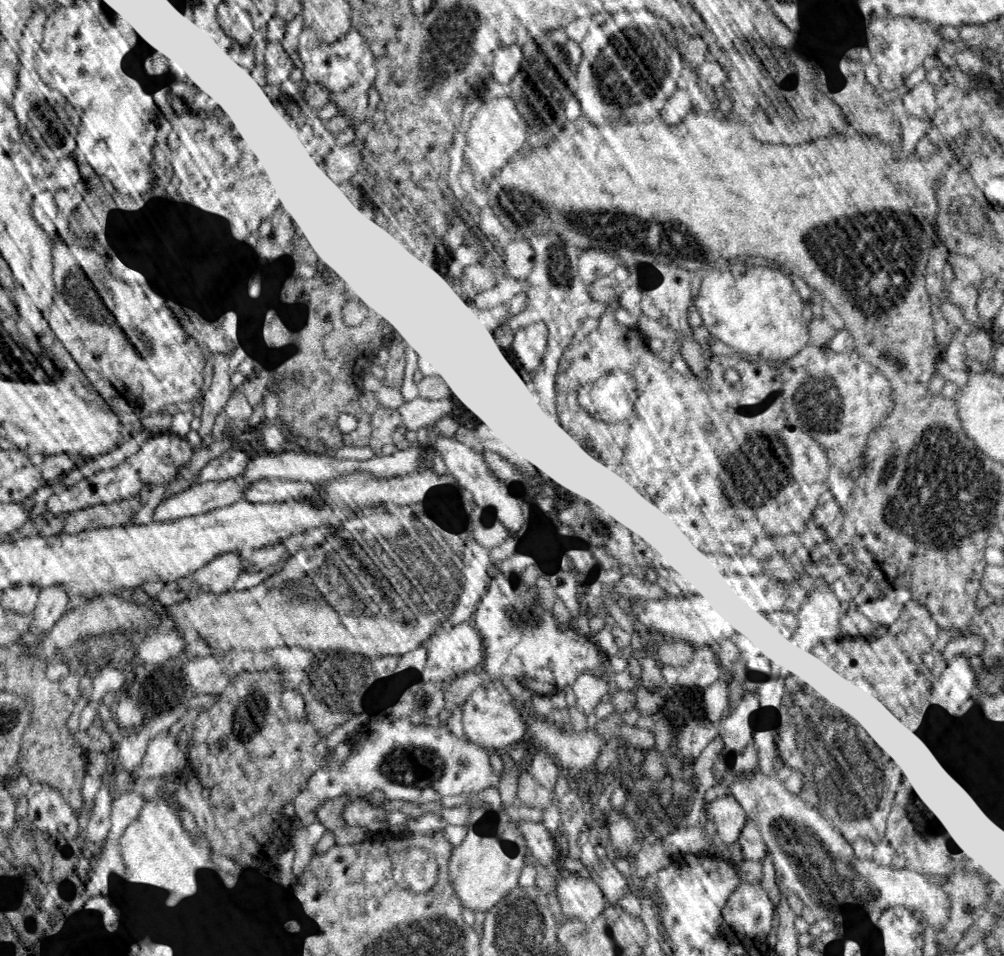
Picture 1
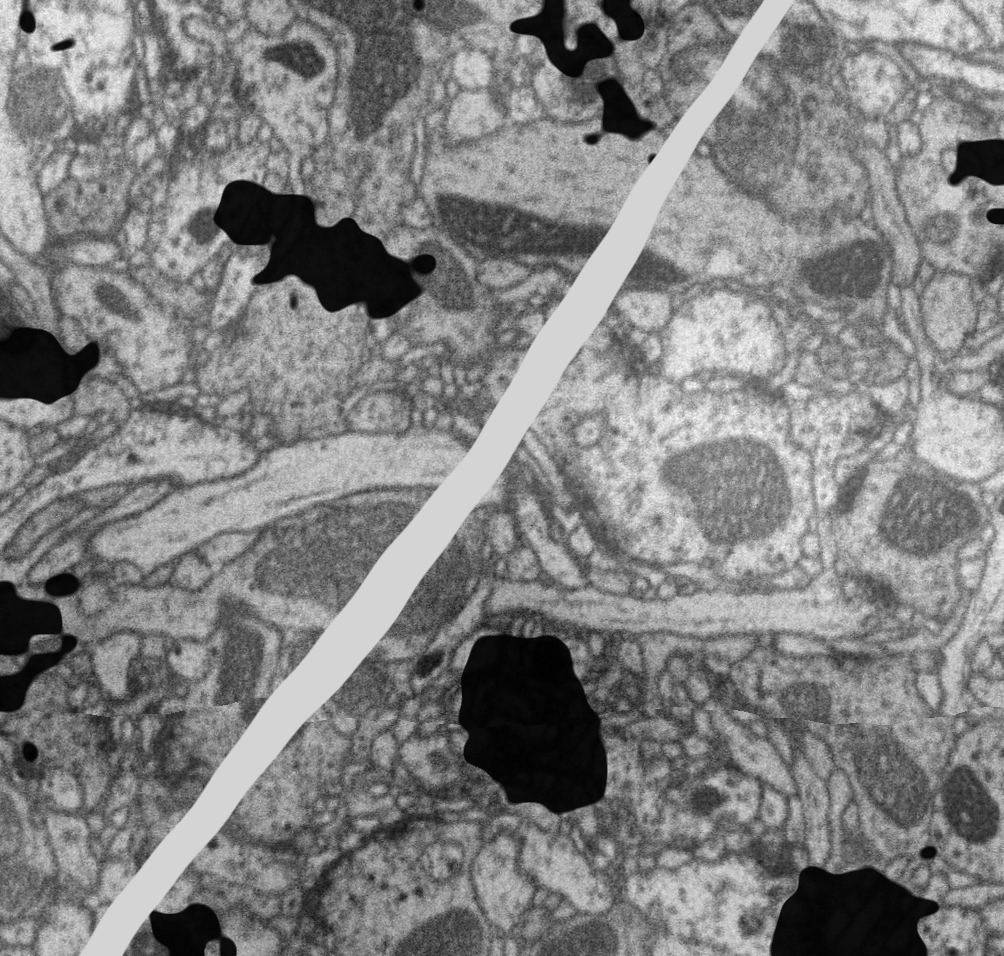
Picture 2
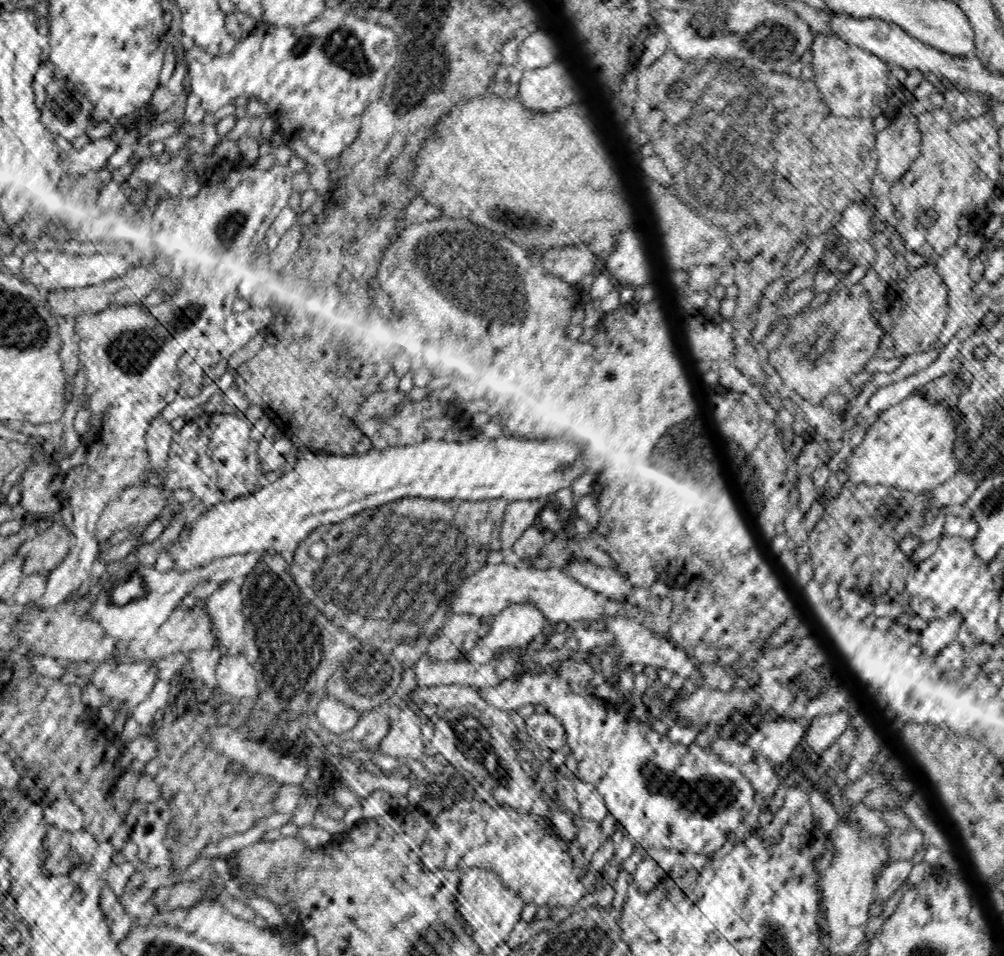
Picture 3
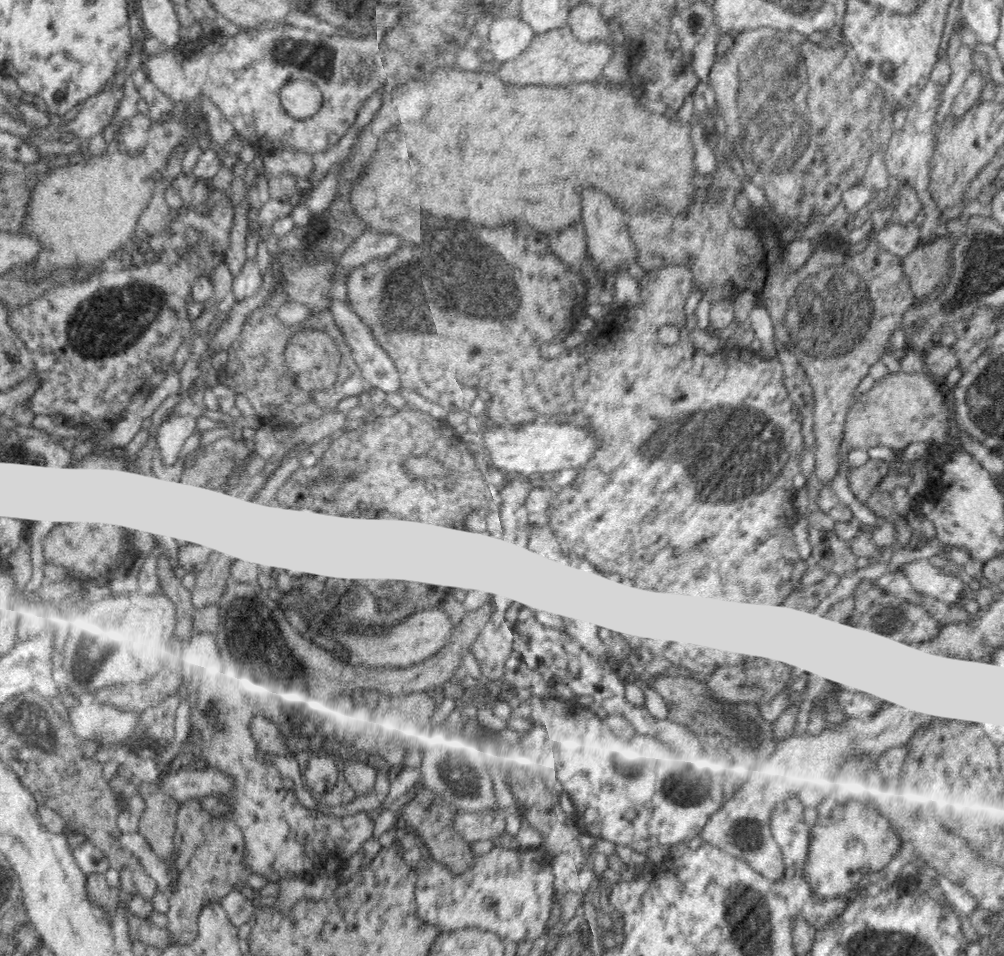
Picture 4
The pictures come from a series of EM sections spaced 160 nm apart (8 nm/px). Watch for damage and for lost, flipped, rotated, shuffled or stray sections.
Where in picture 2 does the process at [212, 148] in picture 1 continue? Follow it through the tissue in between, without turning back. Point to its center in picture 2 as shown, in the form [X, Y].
[208, 200]

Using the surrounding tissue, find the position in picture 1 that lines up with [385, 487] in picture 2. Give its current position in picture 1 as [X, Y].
[400, 512]

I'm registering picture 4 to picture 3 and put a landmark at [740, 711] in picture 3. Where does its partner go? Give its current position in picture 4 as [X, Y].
[689, 707]

